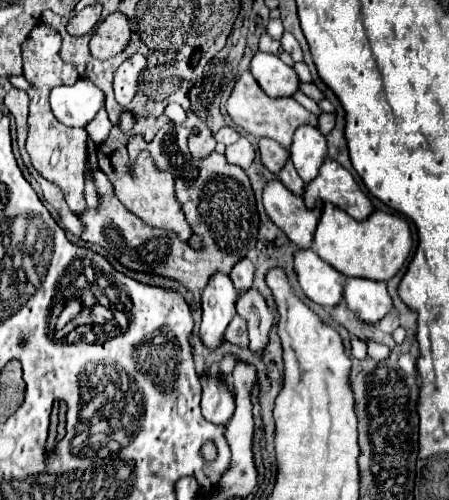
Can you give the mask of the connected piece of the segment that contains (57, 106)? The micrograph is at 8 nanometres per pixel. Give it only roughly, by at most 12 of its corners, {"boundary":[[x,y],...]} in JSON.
{"boundary":[[87,78],[51,90],[51,110],[65,126],[83,128],[103,104]]}

